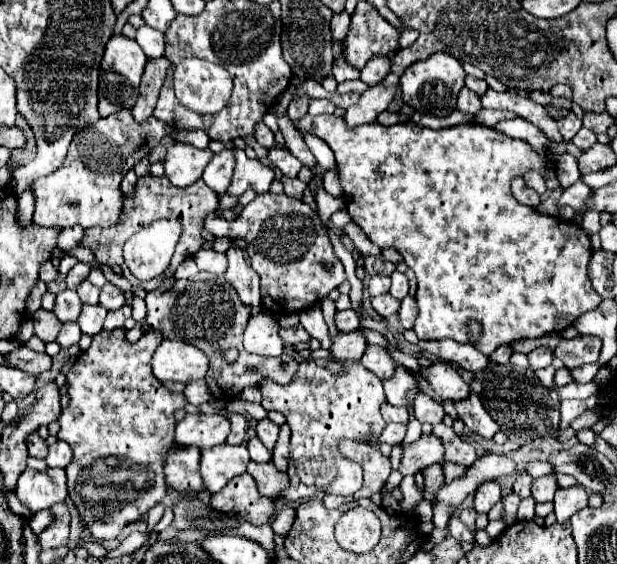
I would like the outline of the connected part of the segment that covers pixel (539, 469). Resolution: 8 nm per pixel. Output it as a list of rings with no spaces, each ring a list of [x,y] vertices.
[[[533,461],[529,464],[527,473],[534,479],[546,474],[554,473],[554,469],[548,463]]]

